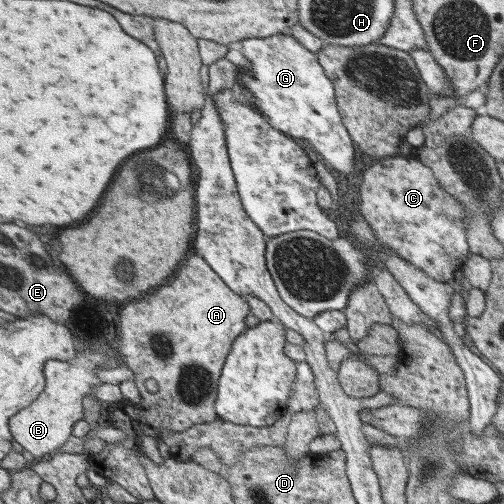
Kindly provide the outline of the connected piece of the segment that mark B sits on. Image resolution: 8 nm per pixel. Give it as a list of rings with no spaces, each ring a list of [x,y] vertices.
[[[80,345],[77,346],[77,350],[77,356],[72,360],[57,359],[49,360],[46,363],[44,368],[45,390],[35,402],[20,410],[11,420],[14,440],[32,453],[35,459],[47,456],[47,454],[52,456],[71,438],[76,424],[85,418],[83,416],[85,414],[85,408],[83,408],[85,396],[87,394],[95,396],[96,386],[101,384],[95,370],[113,364],[113,360],[107,362],[109,356],[105,356],[101,352],[80,350]]]

